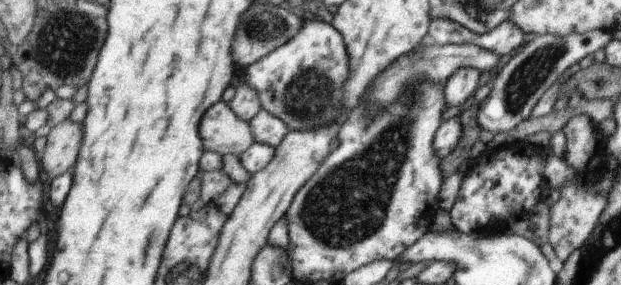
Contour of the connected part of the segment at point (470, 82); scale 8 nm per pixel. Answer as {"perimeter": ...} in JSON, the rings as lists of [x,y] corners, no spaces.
{"perimeter":[[[460,68],[447,79],[445,95],[450,107],[469,104],[474,92],[479,88],[480,75],[482,71],[478,68]]]}

